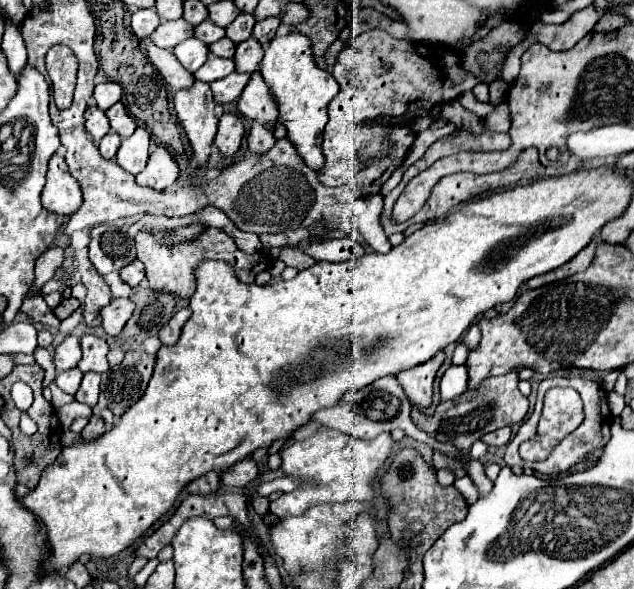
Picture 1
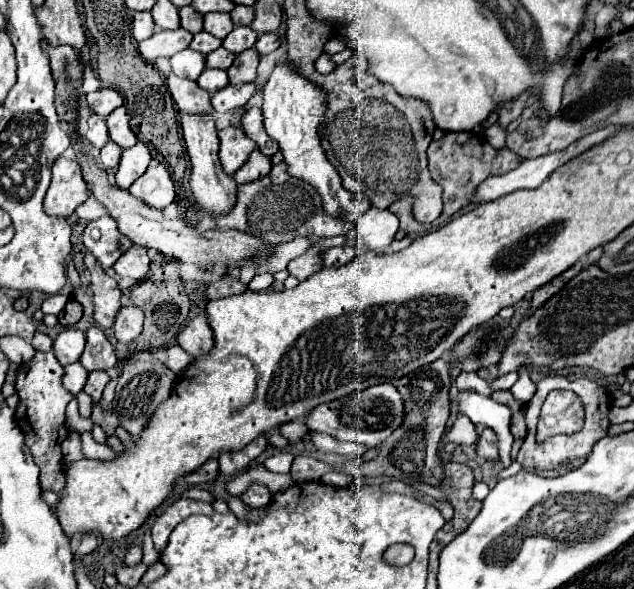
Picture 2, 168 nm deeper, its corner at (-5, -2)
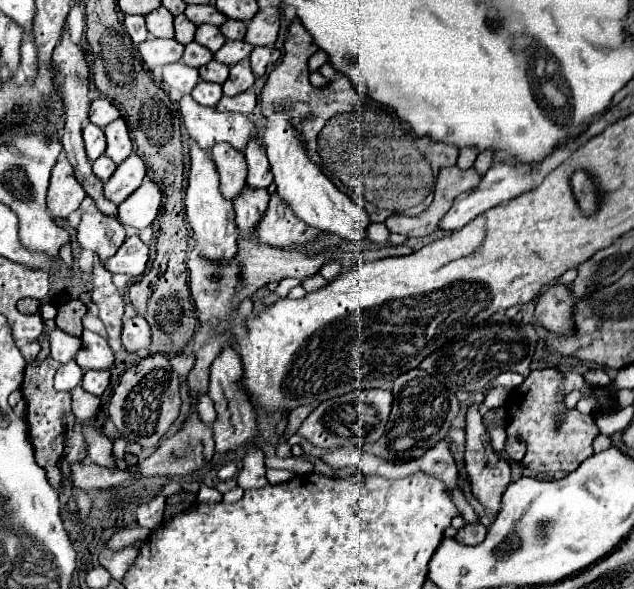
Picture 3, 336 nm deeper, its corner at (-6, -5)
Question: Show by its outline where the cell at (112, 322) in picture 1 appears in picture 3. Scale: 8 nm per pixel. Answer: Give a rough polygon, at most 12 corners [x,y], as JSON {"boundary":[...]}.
{"boundary":[[145,317],[125,321],[121,341],[129,353],[151,345]]}

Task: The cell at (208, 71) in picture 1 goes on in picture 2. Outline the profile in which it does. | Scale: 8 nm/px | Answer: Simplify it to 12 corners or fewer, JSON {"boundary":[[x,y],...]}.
{"boundary":[[204,68],[198,84],[214,94],[228,86],[226,70]]}

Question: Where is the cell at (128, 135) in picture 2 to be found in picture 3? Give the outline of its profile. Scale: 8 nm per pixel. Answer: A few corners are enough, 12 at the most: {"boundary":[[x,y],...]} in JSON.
{"boundary":[[119,117],[103,131],[105,155],[115,165],[131,155],[131,139]]}

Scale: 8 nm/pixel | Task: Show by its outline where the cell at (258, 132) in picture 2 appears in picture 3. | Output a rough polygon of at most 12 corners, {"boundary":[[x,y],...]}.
{"boundary":[[251,141],[245,151],[247,189],[273,183],[263,149]]}

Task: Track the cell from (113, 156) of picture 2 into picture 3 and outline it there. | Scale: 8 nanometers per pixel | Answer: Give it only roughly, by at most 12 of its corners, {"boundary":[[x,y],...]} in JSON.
{"boundary":[[105,155],[93,163],[93,175],[101,181],[113,175],[117,165]]}

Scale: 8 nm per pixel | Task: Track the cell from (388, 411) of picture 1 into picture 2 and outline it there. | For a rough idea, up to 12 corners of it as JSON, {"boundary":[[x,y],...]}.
{"boundary":[[376,384],[308,414],[310,432],[384,442],[404,420],[392,384]]}

